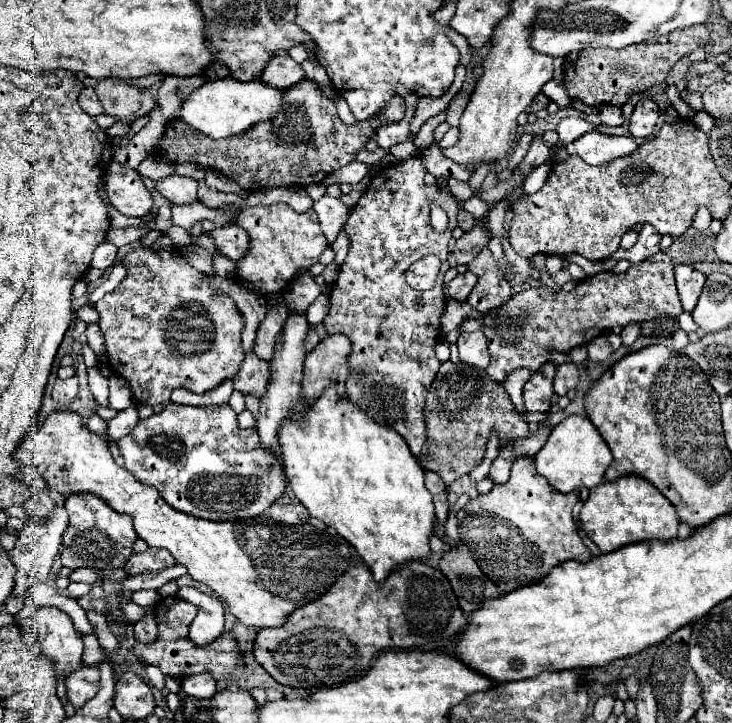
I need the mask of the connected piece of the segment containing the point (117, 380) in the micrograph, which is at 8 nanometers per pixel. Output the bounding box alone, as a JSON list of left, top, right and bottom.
[109,375,133,411]

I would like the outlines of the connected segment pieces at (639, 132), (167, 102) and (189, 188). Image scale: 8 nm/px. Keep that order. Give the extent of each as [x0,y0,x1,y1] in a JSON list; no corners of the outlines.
[[629,97,659,139],[157,75,205,121],[157,175,199,205]]

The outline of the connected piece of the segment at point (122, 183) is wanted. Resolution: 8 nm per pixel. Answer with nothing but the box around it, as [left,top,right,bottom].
[105,163,153,217]

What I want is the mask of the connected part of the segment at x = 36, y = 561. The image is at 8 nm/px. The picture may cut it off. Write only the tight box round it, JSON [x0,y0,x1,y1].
[9,507,67,597]

